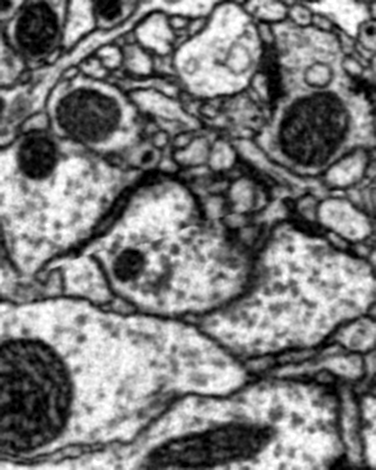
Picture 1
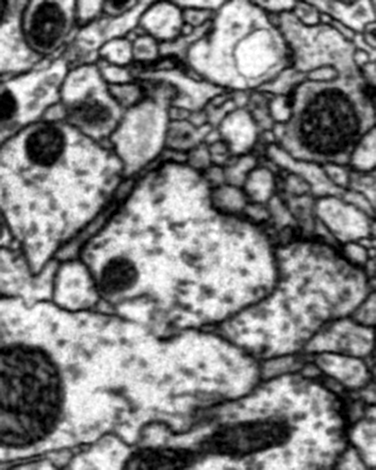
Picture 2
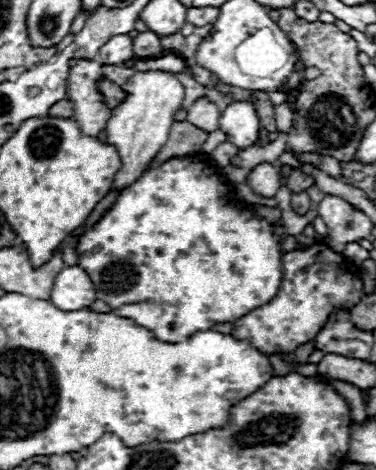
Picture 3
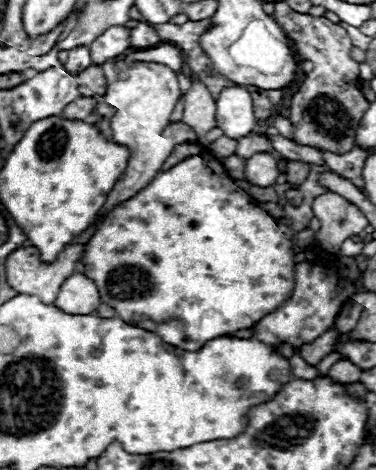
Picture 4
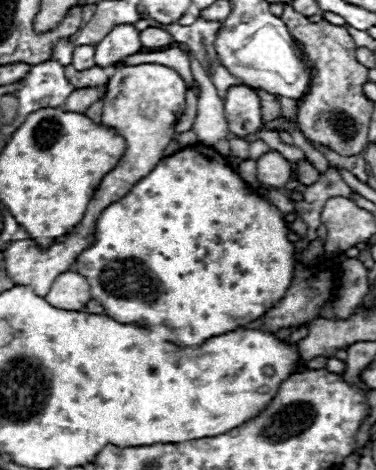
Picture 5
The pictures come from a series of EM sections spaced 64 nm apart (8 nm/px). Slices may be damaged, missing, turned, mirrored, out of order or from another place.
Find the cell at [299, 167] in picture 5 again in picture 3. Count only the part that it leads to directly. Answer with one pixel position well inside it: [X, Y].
[298, 182]

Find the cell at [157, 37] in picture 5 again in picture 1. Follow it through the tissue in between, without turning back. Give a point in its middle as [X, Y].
[136, 61]

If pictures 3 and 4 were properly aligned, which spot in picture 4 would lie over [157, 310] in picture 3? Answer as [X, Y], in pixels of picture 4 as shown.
[164, 315]

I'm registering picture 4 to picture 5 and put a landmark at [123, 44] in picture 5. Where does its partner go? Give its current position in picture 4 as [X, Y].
[116, 39]

